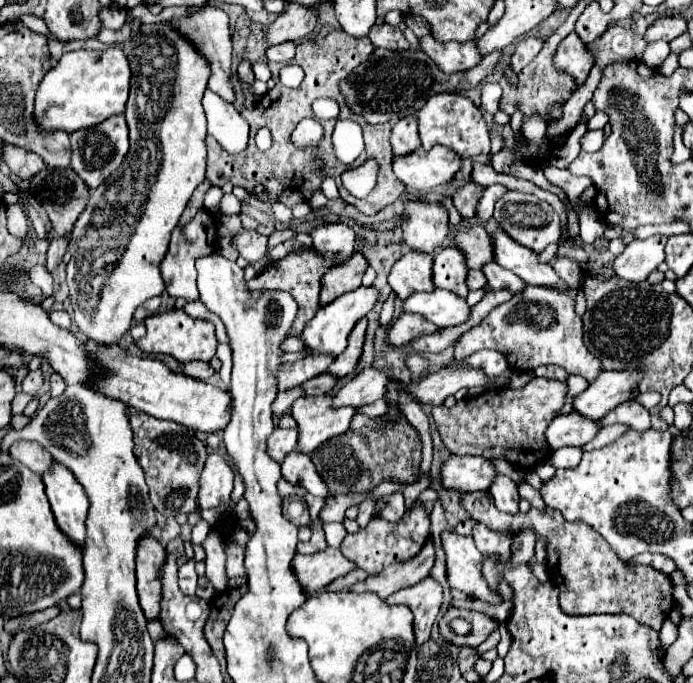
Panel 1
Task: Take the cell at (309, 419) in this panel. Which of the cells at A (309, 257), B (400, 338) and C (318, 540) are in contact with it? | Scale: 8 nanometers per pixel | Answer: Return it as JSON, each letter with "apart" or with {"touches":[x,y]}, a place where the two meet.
{"A":"apart","B":"apart","C":"apart"}

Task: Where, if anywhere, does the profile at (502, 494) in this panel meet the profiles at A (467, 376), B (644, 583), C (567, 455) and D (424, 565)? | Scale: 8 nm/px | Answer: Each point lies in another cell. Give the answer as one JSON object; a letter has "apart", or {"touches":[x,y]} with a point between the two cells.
{"A":"apart","B":{"touches":[499,509]},"C":"apart","D":"apart"}

